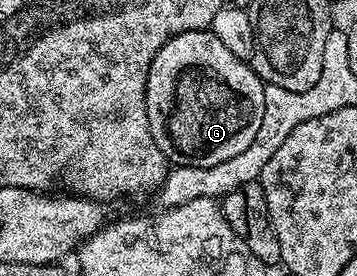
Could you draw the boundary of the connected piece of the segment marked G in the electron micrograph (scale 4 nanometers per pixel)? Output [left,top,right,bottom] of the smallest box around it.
[147,29,265,168]

